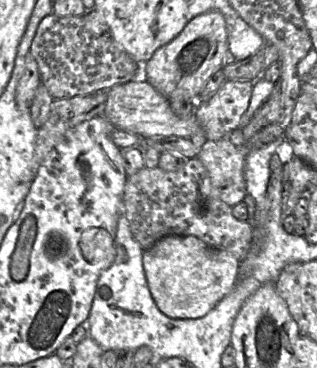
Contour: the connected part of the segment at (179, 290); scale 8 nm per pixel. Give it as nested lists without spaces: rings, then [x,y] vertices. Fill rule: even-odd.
[[[165,236],[144,250],[143,268],[157,308],[172,319],[204,317],[235,286],[240,260],[228,251],[209,246],[195,236]]]

